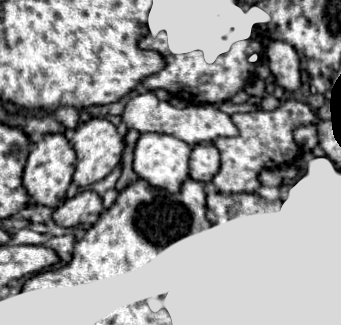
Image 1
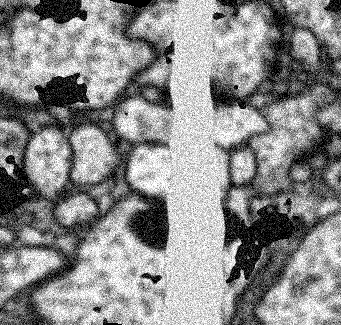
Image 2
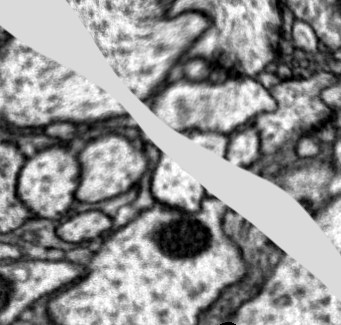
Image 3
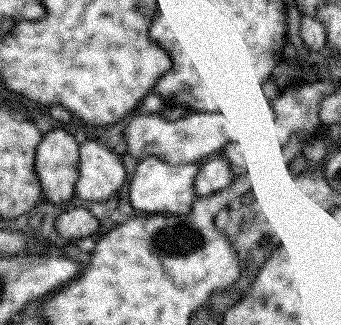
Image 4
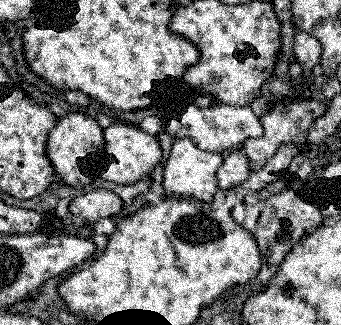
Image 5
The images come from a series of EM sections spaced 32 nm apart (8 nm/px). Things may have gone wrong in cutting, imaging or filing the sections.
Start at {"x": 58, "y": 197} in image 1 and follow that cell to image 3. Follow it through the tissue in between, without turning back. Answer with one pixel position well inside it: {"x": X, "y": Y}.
{"x": 47, "y": 184}

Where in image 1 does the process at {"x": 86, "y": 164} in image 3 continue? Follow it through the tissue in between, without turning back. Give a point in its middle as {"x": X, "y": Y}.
{"x": 99, "y": 152}

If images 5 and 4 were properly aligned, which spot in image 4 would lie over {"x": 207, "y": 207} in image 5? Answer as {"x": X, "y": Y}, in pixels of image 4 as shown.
{"x": 187, "y": 218}

